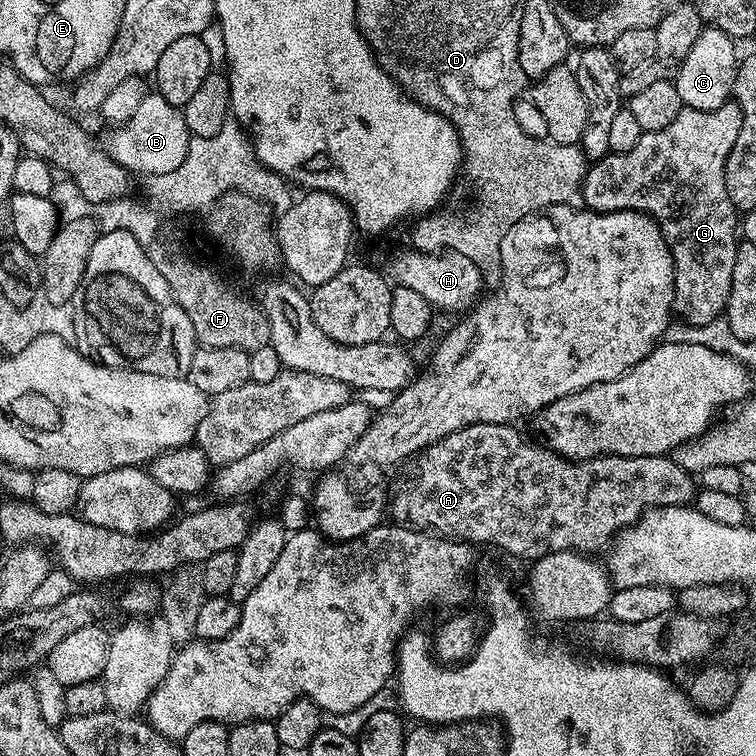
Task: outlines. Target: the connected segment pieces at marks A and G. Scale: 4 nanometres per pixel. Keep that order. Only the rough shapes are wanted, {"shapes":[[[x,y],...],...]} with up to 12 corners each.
{"shapes":[[[512,424],[415,457],[395,523],[531,562],[688,506],[671,455],[567,460]],[[685,108],[589,167],[594,212],[641,212],[674,258],[675,315],[723,317],[744,109]]]}

